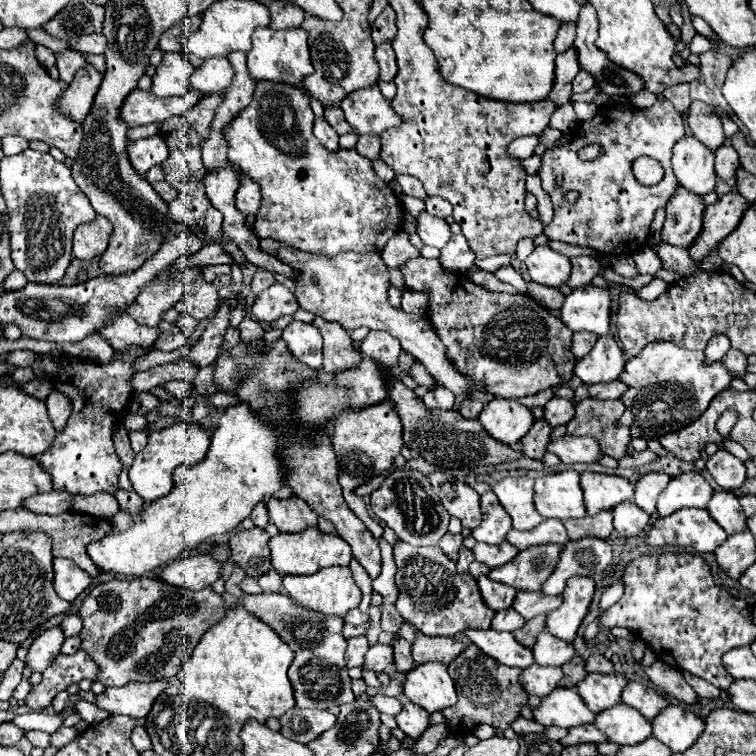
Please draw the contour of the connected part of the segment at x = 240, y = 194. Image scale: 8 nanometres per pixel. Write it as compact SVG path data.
M240 173L240 187L236 191L236 207L248 215L248 213L256 213L260 207L260 187L256 187L256 183L252 183L252 179L248 179L244 173Z

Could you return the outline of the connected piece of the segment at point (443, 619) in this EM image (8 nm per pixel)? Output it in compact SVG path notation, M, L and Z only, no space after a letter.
M404 541L394 545L396 561L396 587L398 601L396 609L402 619L416 625L420 633L432 637L452 637L458 631L466 629L490 629L494 611L484 603L476 579L470 573L458 573L456 565L448 555L434 547L412 547Z

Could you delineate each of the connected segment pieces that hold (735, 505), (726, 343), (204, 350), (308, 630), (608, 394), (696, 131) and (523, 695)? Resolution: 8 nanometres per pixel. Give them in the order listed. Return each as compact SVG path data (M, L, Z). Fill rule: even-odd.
M720 491L714 493L714 497L708 503L708 513L712 515L712 519L728 533L728 535L736 535L746 531L746 515L744 511L740 513L740 503L738 497L732 495L732 491Z
M716 335L708 341L708 347L706 347L706 363L716 363L720 361L730 349L730 339L724 337L724 335Z
M226 303L226 305L220 307L216 317L208 323L202 337L192 345L192 353L190 353L188 359L196 367L212 365L218 359L218 351L220 351L224 333L228 329L228 323L230 323L230 309L228 309L228 303Z
M224 593L222 597L224 597L226 609L234 605L244 605L244 609L248 609L252 615L260 617L260 621L272 627L278 633L278 637L296 653L288 671L288 677L294 687L296 707L328 709L332 705L354 701L348 667L344 661L344 651L346 651L346 639L342 635L344 617L332 617L332 615L320 615L318 611L308 611L306 607L300 607L296 601L292 601L284 593L244 595L242 599L236 599L234 595Z
M612 381L612 383L596 383L590 385L590 397L594 399L620 399L622 393L628 389L628 385L624 385L622 381Z
M692 101L688 111L688 127L692 129L692 135L712 151L728 141L722 131L720 117L704 101Z
M472 643L462 655L458 655L456 661L448 665L448 669L458 689L458 703L450 709L444 709L450 731L472 731L480 723L506 729L516 719L516 715L520 715L520 709L528 703L528 693L518 683L520 669L496 663Z

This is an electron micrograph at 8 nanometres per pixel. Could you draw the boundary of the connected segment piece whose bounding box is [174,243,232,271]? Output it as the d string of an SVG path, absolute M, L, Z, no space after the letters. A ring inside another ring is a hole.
M206 243L198 253L180 257L174 265L184 271L184 267L206 267L214 263L232 263L232 255L228 255L218 243Z

